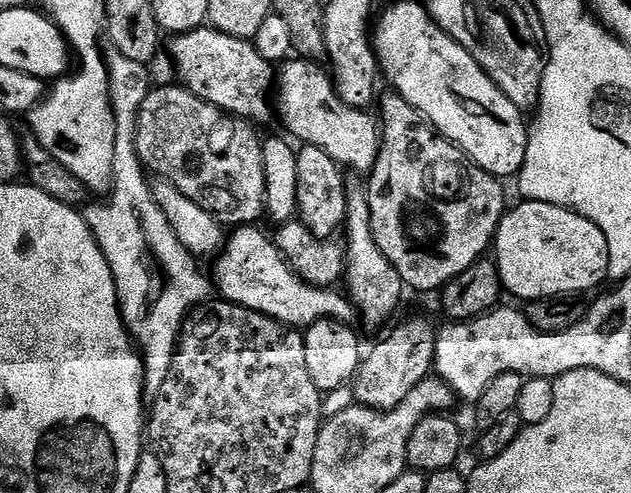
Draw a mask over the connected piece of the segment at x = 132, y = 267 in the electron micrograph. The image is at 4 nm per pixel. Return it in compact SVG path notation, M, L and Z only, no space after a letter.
M113 48L106 50L105 60L109 75L109 96L115 109L115 170L110 194L104 200L108 201L104 205L88 204L82 210L82 214L83 220L87 222L92 235L95 236L95 242L105 255L105 263L109 263L109 271L115 280L119 314L123 317L123 324L126 325L132 341L143 358L143 392L154 395L161 391L161 383L165 383L169 375L175 358L175 347L179 344L179 330L182 329L188 313L212 296L213 285L208 274L206 277L199 270L200 262L191 256L191 252L181 243L181 239L173 235L173 227L169 227L169 219L165 219L165 213L161 211L161 207L157 207L157 199L151 194L152 182L147 181L148 174L137 155L135 146L137 115L141 103L145 103L145 99L152 91L150 73L152 70L148 66L136 63L134 59L128 59L126 55L121 55L121 51Z

